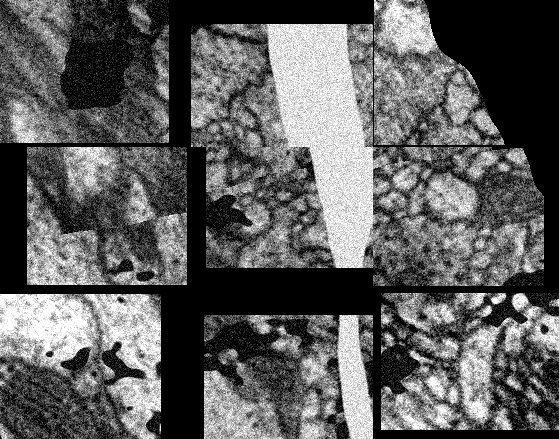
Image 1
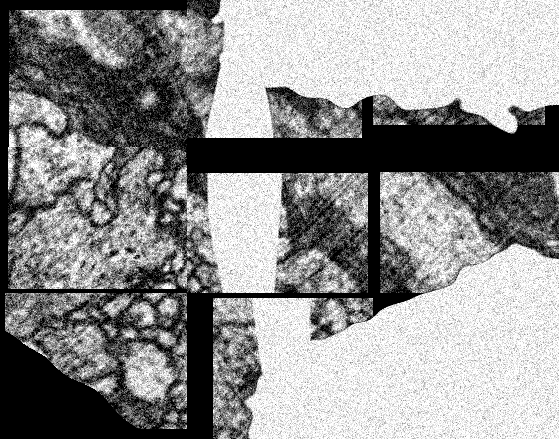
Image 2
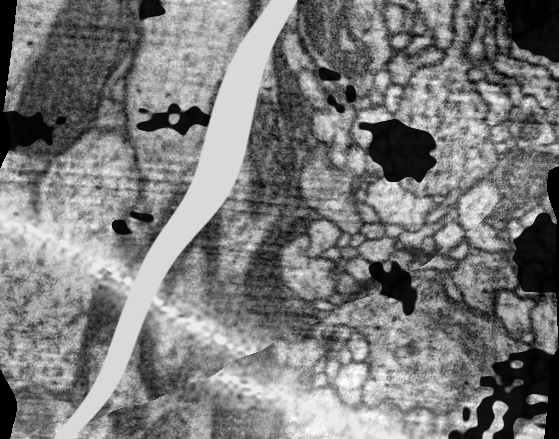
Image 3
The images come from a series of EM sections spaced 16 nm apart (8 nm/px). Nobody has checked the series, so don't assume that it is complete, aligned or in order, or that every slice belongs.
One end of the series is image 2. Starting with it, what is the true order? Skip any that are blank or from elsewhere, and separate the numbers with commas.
2, 1, 3

